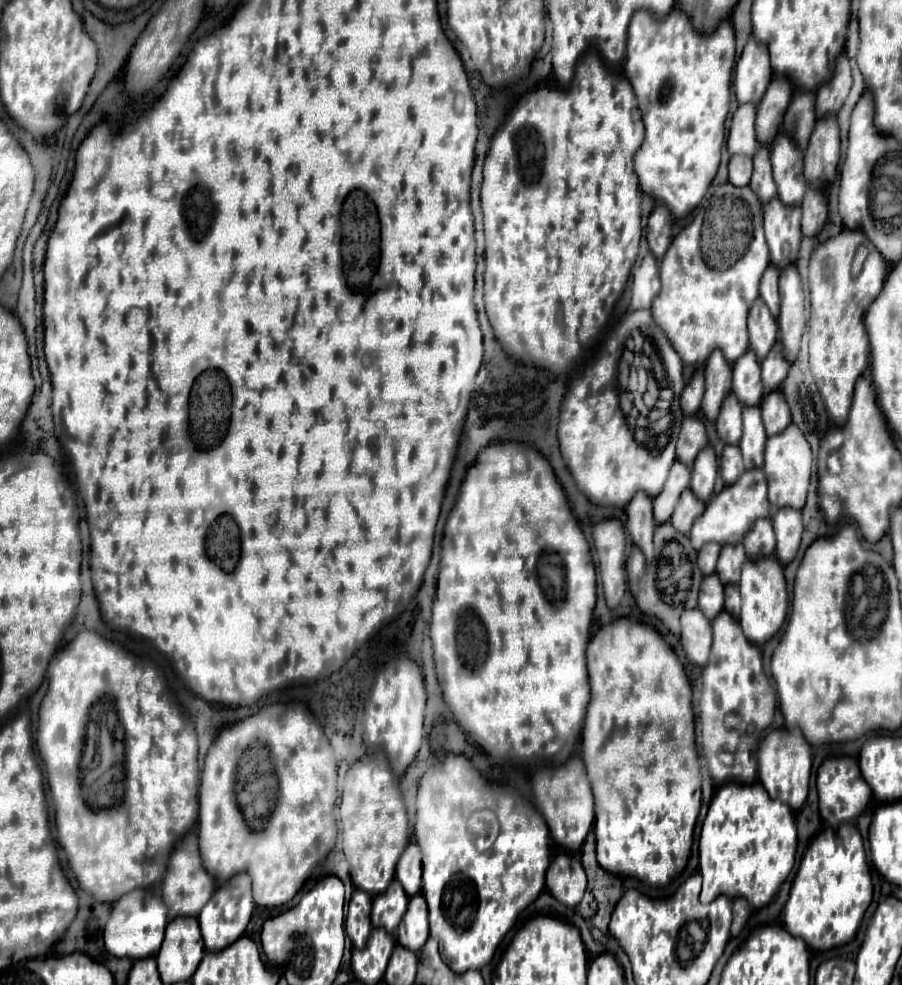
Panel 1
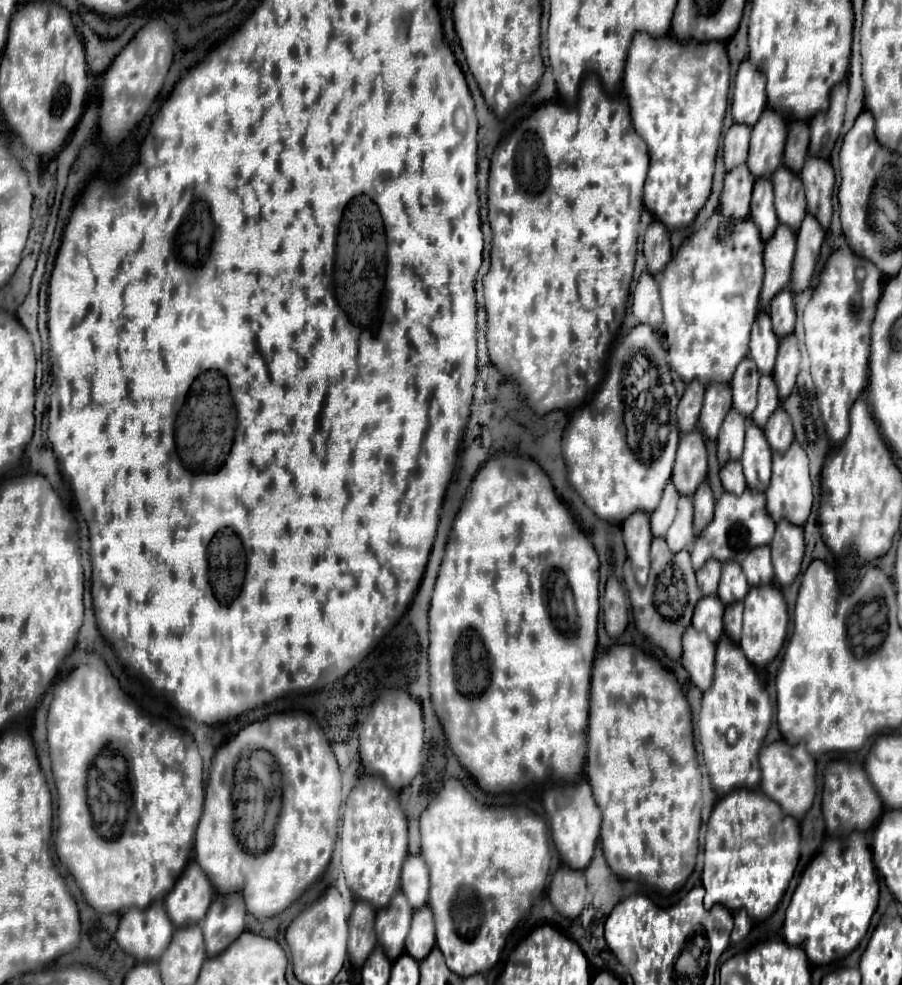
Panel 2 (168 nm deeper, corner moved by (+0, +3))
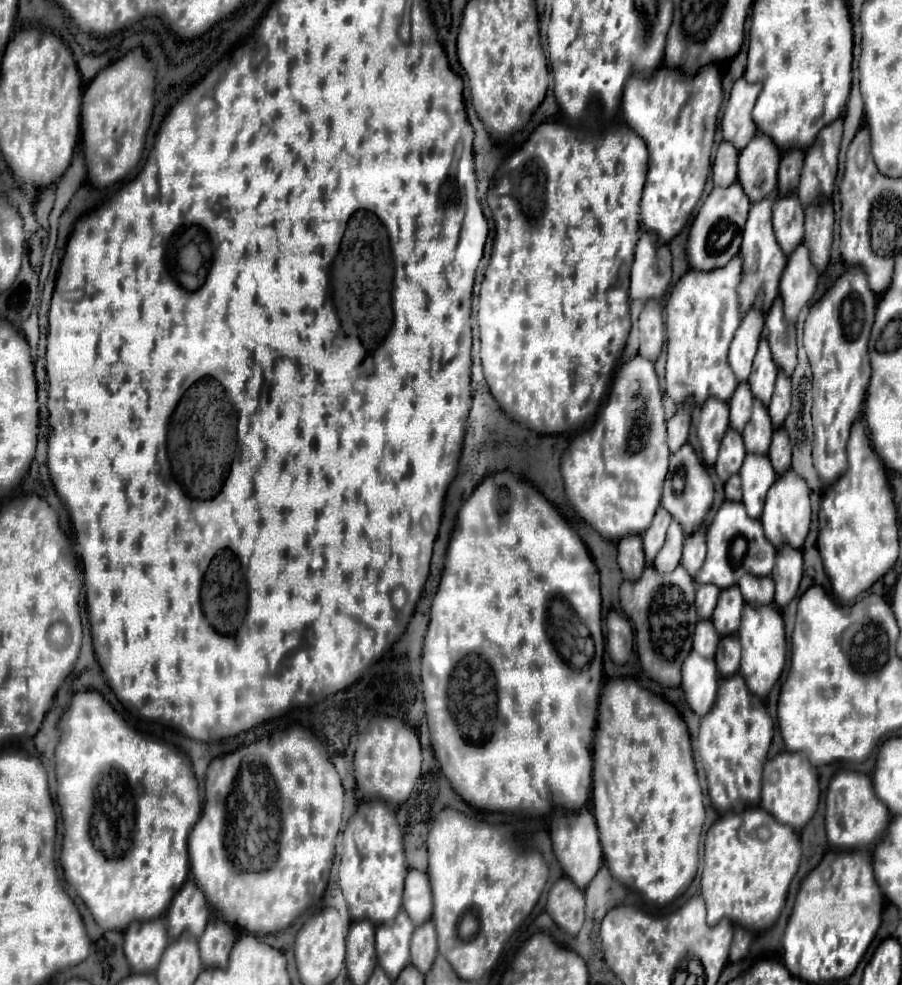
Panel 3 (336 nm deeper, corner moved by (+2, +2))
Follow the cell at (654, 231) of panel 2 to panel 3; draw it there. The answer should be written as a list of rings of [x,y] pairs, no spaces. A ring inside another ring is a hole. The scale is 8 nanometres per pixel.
[[[644,232],[636,244],[636,258],[632,264],[630,298],[660,300],[666,296],[672,276],[672,256],[668,246],[660,246],[650,232]]]

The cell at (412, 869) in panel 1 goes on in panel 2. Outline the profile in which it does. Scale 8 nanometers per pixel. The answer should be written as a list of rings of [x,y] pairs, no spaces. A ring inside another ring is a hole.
[[[408,855],[402,867],[402,891],[408,895],[412,907],[428,903],[428,869],[420,855]]]

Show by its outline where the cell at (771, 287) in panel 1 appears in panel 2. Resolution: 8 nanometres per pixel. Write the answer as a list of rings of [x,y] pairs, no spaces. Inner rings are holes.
[[[780,291],[768,305],[768,313],[772,317],[772,327],[774,333],[778,337],[790,335],[794,331],[794,321],[796,321],[796,313],[794,313],[794,303],[792,303],[792,295],[788,295],[788,291]]]

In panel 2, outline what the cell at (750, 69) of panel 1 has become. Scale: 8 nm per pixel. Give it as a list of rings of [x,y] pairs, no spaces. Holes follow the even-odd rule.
[[[744,59],[734,79],[732,117],[736,123],[748,123],[752,127],[762,115],[766,105],[768,99],[766,99],[764,75],[748,59]]]

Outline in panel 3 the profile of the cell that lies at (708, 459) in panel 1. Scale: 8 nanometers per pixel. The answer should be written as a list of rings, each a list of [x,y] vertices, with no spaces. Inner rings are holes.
[[[698,528],[698,532],[690,538],[686,538],[684,542],[684,554],[682,554],[682,566],[686,568],[686,572],[690,574],[690,578],[696,578],[696,572],[700,570],[700,566],[704,564],[704,556],[706,556],[706,530]]]

